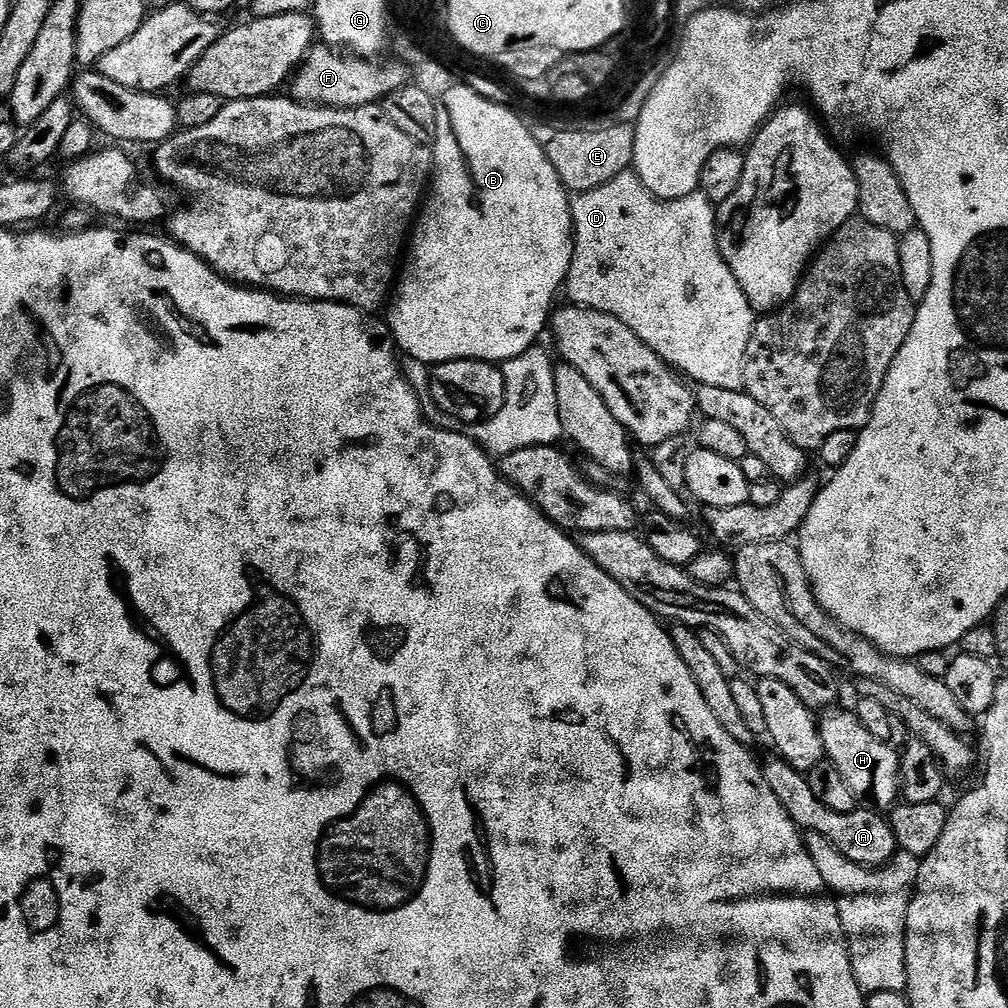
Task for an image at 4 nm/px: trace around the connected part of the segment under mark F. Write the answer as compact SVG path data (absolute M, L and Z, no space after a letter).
M331 46L313 47L290 81L291 95L302 104L326 108L360 108L363 104L376 104L406 83L406 68L403 64L376 62L372 58L345 54Z

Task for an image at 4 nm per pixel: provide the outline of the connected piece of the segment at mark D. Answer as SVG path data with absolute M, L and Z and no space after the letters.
M629 170L618 174L618 178L610 178L610 182L606 182L594 190L579 193L571 201L571 205L572 261L566 281L566 293L568 292L569 298L572 299L569 301L581 308L593 308L626 322L626 326L630 326L630 330L634 330L634 334L638 334L638 338L642 338L642 342L646 342L646 346L650 346L650 350L654 350L664 359L665 364L671 366L677 373L683 374L689 381L706 386L718 386L722 390L743 389L746 346L750 346L750 334L754 330L758 316L752 311L750 302L746 302L746 294L742 294L742 286L738 286L738 278L734 278L734 274L730 274L730 266L726 266L726 262L718 250L716 208L712 201L707 200L703 192L699 190L691 192L686 198L659 200L645 190L640 179L636 177L635 171Z

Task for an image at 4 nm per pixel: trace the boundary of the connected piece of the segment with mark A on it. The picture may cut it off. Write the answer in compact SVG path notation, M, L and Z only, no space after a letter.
M778 754L763 757L762 767L766 783L770 785L770 790L774 790L774 795L778 797L778 802L782 802L782 810L790 814L790 818L796 827L805 833L813 832L822 834L834 850L841 852L850 862L861 864L864 868L873 870L883 868L898 849L894 830L887 819L884 820L879 811L873 810L867 806L858 806L850 814L838 814L838 810L830 810L830 806L822 806L818 798L814 798L814 790L810 790L810 782L807 775L802 772L796 772L790 762L786 762Z

